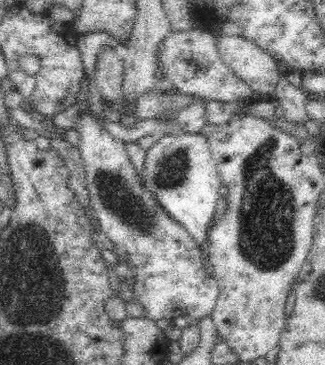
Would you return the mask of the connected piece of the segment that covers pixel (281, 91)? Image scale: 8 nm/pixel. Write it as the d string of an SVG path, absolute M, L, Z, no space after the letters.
M281 58L275 61L279 80L273 92L274 101L283 108L285 119L303 124L304 120L309 119L306 110L308 94L301 87L289 83L287 79L287 74L291 71L289 65Z

